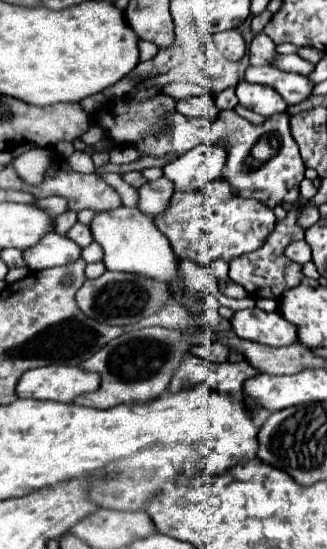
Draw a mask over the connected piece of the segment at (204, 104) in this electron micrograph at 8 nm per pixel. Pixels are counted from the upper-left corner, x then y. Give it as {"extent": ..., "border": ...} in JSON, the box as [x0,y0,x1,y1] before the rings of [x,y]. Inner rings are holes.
{"extent":[177,95,219,121],"border":[[[195,95],[189,99],[179,99],[177,111],[187,117],[203,117],[207,121],[215,121],[219,115],[219,109],[215,107],[215,101],[209,95]]]}

